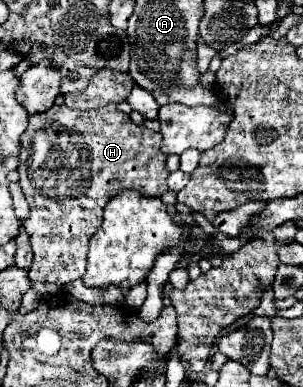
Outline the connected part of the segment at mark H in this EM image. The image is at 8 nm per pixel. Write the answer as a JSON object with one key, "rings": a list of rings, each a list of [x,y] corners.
{"rings":[[[53,105],[37,117],[29,117],[29,127],[21,137],[19,153],[19,185],[27,197],[31,215],[23,221],[33,247],[33,263],[29,267],[31,285],[55,283],[65,285],[85,275],[89,239],[103,221],[105,205],[121,191],[133,189],[145,195],[163,195],[167,191],[169,171],[165,167],[167,155],[161,151],[161,133],[147,129],[145,125],[131,123],[129,115],[119,109],[93,109],[73,111],[67,105]]]}

